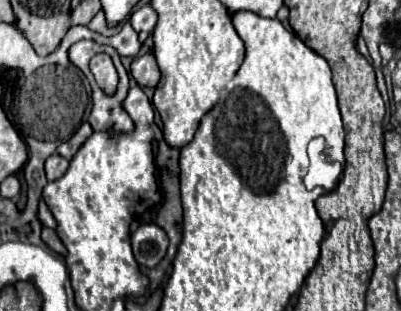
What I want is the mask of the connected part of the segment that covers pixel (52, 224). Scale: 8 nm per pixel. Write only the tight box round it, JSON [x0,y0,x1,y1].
[38,198,56,229]

